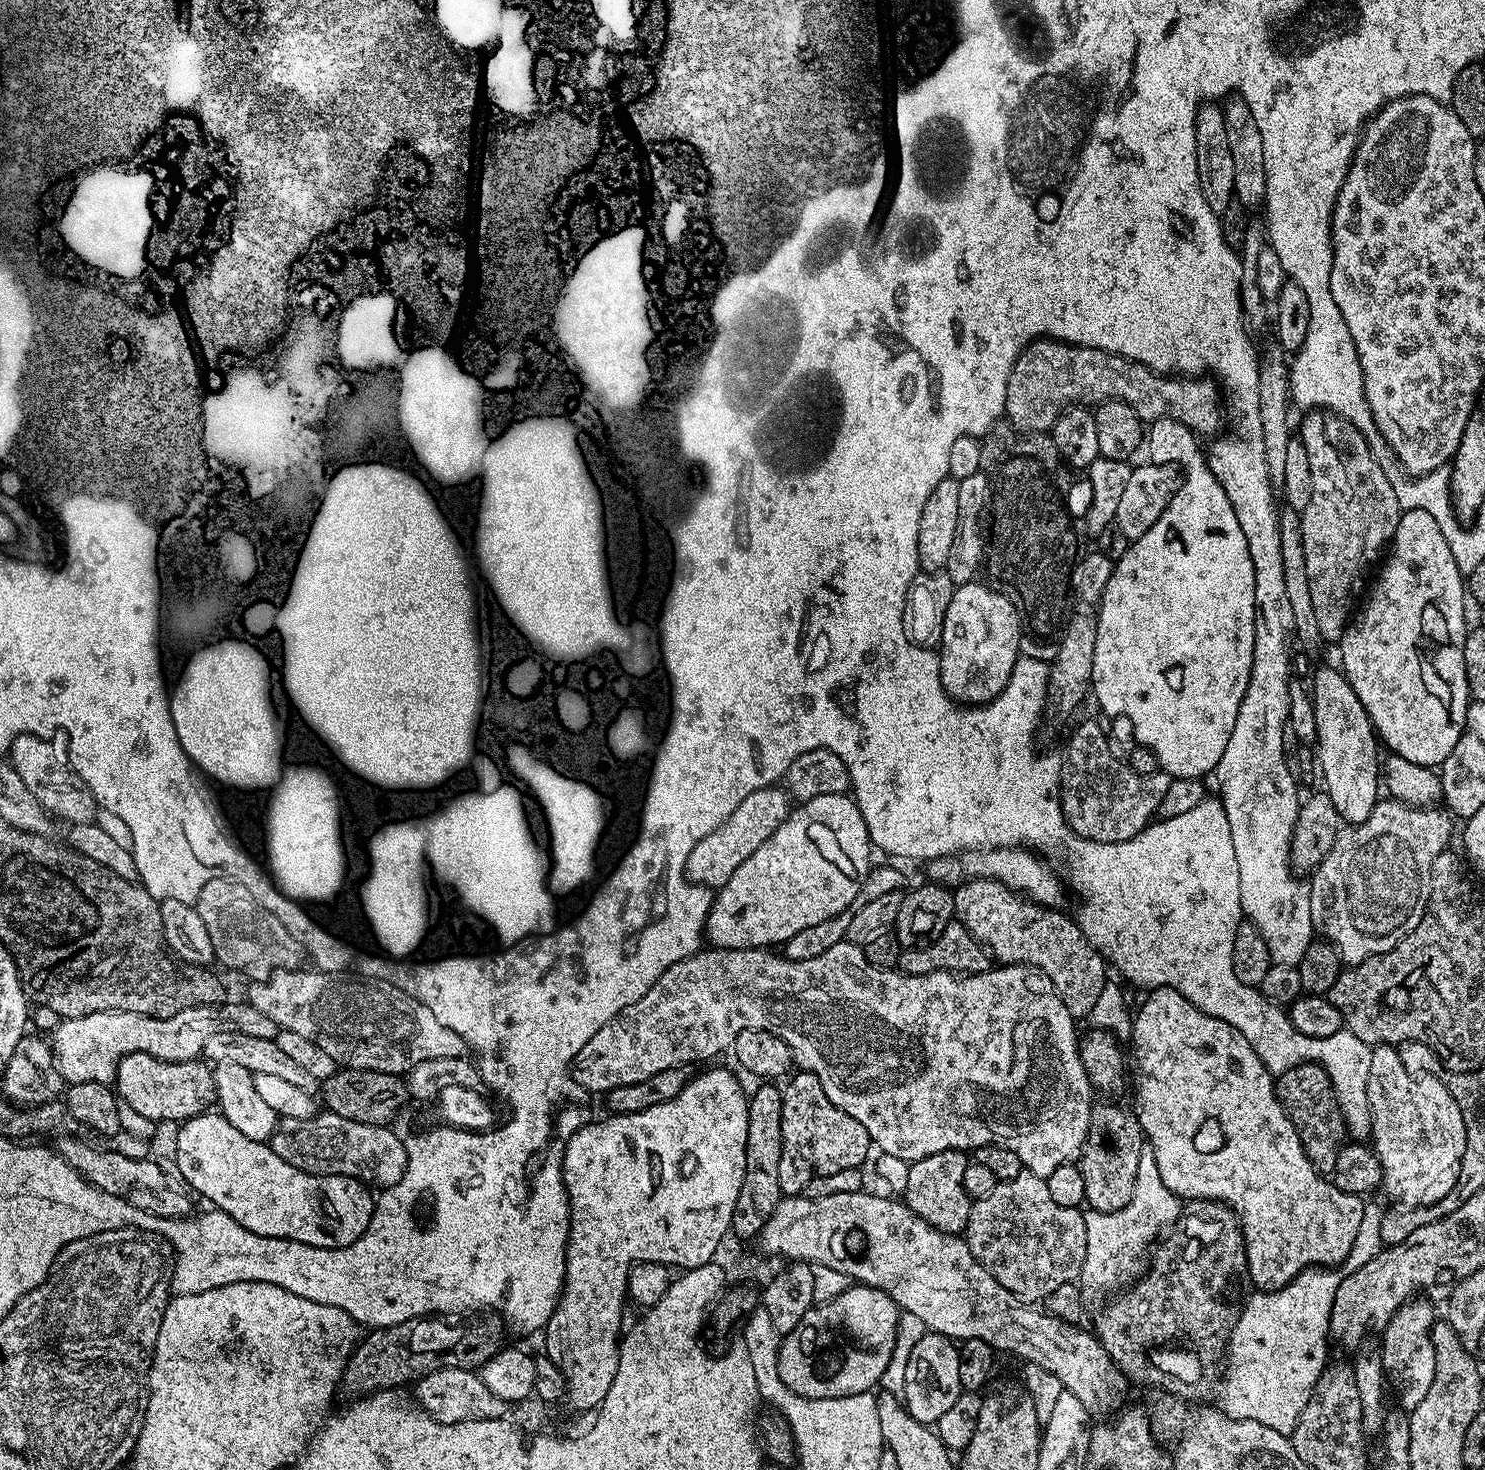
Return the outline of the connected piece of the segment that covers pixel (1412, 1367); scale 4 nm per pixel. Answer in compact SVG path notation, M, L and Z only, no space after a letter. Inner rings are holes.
M1414 1298L1391 1316L1380 1337L1380 1356L1383 1358L1385 1377L1396 1390L1403 1411L1411 1412L1426 1398L1434 1380L1435 1357L1432 1328L1436 1321L1435 1308L1427 1299Z

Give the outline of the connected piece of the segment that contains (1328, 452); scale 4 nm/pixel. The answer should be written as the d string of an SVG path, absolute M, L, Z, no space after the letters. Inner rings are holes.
M1312 410L1305 416L1308 417L1300 428L1298 439L1304 445L1310 462L1312 493L1310 506L1306 506L1306 510L1300 513L1302 547L1306 558L1311 601L1314 602L1321 638L1324 642L1339 642L1344 631L1348 629L1350 617L1365 591L1366 581L1374 565L1392 543L1392 535L1396 532L1402 509L1394 494L1394 486L1386 478L1382 466L1374 458L1362 433L1352 423L1327 410Z

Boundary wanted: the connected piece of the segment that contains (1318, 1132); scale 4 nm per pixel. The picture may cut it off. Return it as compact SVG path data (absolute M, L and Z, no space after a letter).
M1299 1064L1279 1073L1275 1081L1276 1096L1296 1127L1298 1138L1306 1150L1306 1158L1310 1158L1314 1170L1322 1174L1335 1172L1338 1154L1346 1143L1348 1127L1326 1070L1320 1064Z

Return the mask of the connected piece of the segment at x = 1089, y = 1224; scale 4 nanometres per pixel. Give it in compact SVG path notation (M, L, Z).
M1145 1146L1138 1158L1138 1178L1134 1182L1134 1194L1130 1202L1122 1206L1122 1210L1113 1212L1084 1212L1086 1258L1078 1277L1081 1289L1088 1294L1116 1294L1135 1284L1146 1271L1150 1249L1179 1220L1181 1211L1181 1197L1168 1189L1166 1182L1162 1182L1162 1174L1158 1174L1158 1162L1154 1162L1154 1150Z

